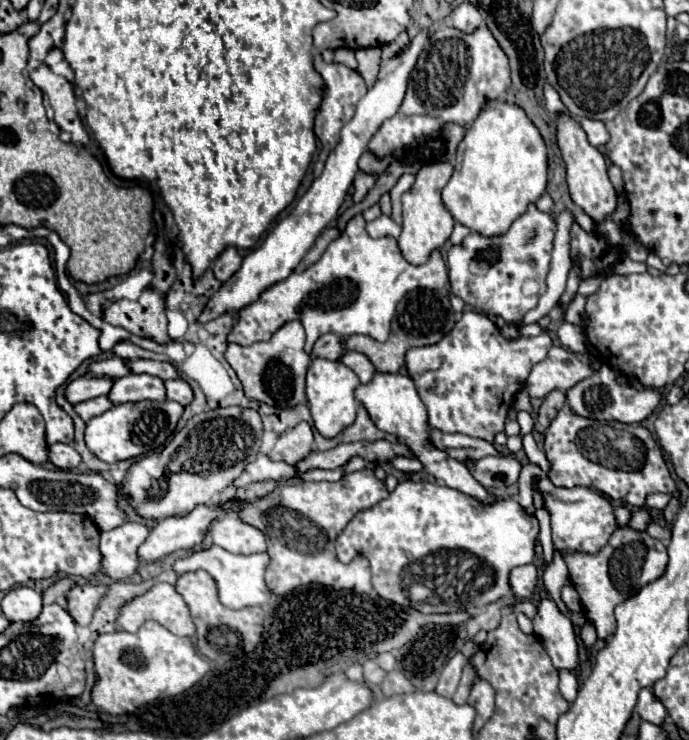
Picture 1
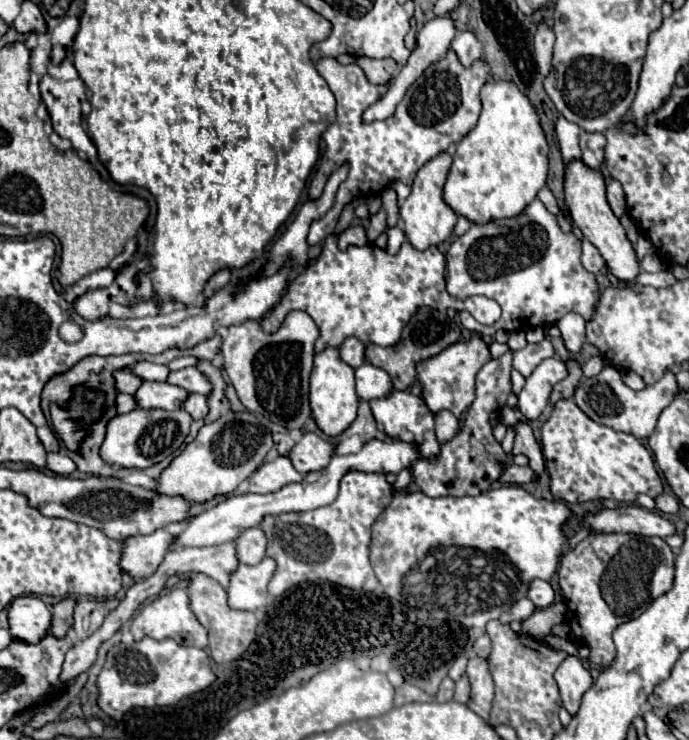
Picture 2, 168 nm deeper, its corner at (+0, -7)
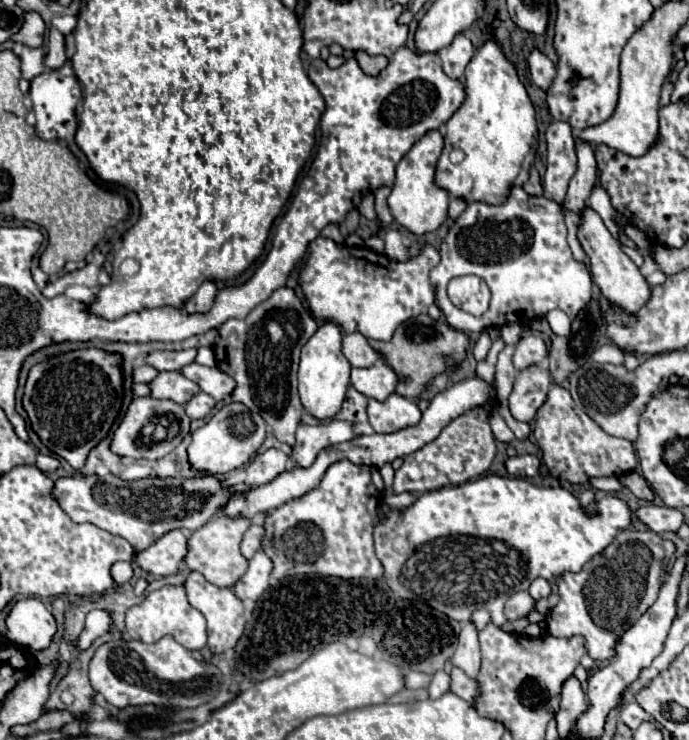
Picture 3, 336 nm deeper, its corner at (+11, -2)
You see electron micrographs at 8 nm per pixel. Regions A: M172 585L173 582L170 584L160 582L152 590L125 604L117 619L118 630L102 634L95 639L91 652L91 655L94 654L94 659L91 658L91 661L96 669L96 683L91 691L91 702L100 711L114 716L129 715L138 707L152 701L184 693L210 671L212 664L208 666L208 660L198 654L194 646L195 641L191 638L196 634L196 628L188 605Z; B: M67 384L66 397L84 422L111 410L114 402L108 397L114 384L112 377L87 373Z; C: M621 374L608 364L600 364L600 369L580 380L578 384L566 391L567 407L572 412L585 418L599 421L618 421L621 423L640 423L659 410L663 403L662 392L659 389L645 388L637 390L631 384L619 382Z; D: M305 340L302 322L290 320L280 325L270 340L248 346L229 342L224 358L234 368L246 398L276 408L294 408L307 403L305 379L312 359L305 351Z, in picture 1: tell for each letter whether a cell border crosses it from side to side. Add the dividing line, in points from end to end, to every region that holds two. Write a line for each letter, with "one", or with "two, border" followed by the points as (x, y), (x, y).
A: two, border (118, 630), (134, 632), (147, 620), (152, 619), (177, 635), (190, 637)
B: two, border (107, 395), (91, 397), (74, 405)
C: one
D: one

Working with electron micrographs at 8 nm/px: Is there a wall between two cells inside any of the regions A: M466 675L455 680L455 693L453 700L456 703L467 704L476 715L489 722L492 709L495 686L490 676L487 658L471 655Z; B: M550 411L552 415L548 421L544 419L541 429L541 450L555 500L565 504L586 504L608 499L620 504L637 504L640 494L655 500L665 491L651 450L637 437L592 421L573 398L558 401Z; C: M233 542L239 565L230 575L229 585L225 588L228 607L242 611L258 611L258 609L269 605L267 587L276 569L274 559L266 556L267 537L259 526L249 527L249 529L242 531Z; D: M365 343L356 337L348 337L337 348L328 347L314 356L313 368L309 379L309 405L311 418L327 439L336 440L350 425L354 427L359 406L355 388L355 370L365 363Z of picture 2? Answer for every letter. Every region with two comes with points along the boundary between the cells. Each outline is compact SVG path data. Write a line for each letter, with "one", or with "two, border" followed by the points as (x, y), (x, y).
A: two, border (466, 673), (470, 685), (467, 703)
B: one
C: two, border (265, 556), (253, 565), (239, 563)
D: two, border (337, 347), (339, 356), (354, 370)

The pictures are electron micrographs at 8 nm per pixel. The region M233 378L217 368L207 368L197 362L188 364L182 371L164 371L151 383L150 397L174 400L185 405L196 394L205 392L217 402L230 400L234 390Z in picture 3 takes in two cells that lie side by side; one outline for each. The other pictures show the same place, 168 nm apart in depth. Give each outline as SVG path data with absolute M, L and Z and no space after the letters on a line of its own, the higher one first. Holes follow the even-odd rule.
M193 362L185 366L182 373L186 378L198 384L202 392L209 394L217 402L230 400L235 383L233 378L224 374L221 370L207 368L207 366Z
M177 370L161 372L149 383L149 387L150 397L174 400L183 405L202 392L198 384Z

